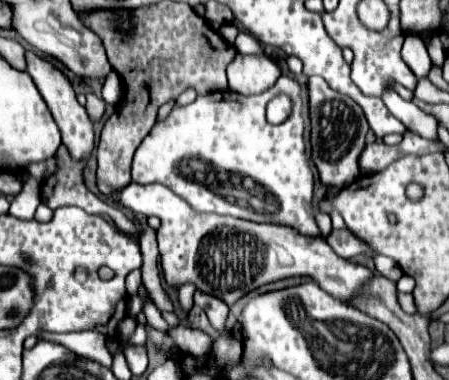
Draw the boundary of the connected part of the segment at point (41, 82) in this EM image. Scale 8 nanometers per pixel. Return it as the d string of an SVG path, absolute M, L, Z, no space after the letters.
M31 50L25 52L25 58L27 58L27 74L33 78L39 94L43 96L45 104L51 110L55 122L59 122L59 128L63 134L63 144L67 146L71 160L89 162L89 158L95 150L95 128L93 128L93 120L89 118L87 110L77 102L77 96L75 96L69 80L59 70L55 70L47 60L39 58L35 52L31 52Z

